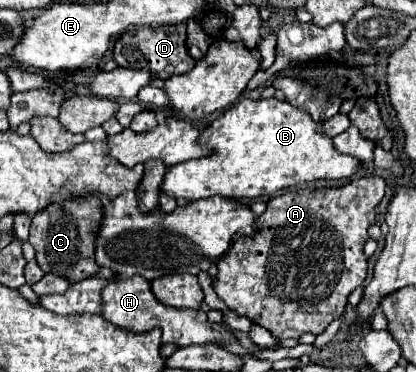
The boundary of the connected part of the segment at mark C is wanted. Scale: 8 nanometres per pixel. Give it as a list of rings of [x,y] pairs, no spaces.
[[[74,196],[60,202],[50,202],[46,208],[38,210],[30,226],[30,244],[36,250],[36,262],[46,274],[58,274],[68,282],[80,282],[94,276],[100,266],[94,258],[96,234],[104,216],[102,200],[92,196]]]

